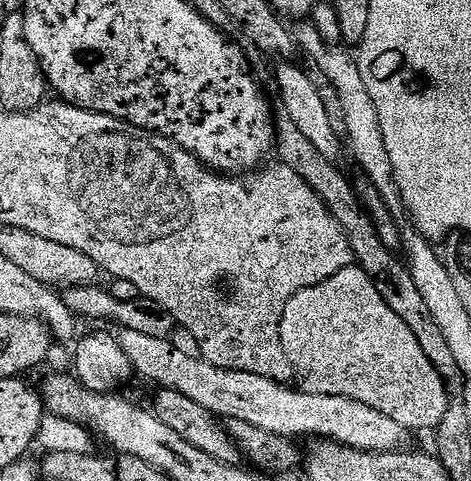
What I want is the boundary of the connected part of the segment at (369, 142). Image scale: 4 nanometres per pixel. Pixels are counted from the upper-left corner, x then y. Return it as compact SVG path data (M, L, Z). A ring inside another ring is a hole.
M299 22L296 24L299 24L294 25L293 28L296 45L302 51L304 48L309 54L307 56L325 72L327 83L337 90L338 97L341 98L348 130L345 144L350 155L351 152L355 155L355 160L364 171L362 173L366 179L371 180L377 186L390 212L396 218L402 217L405 212L403 198L393 174L393 162L389 162L389 150L385 150L385 134L381 134L381 118L377 118L377 106L373 106L373 94L369 94L369 89L365 87L365 78L361 78L358 59L352 53L350 56L346 52L348 51L346 47L327 45L312 23Z

